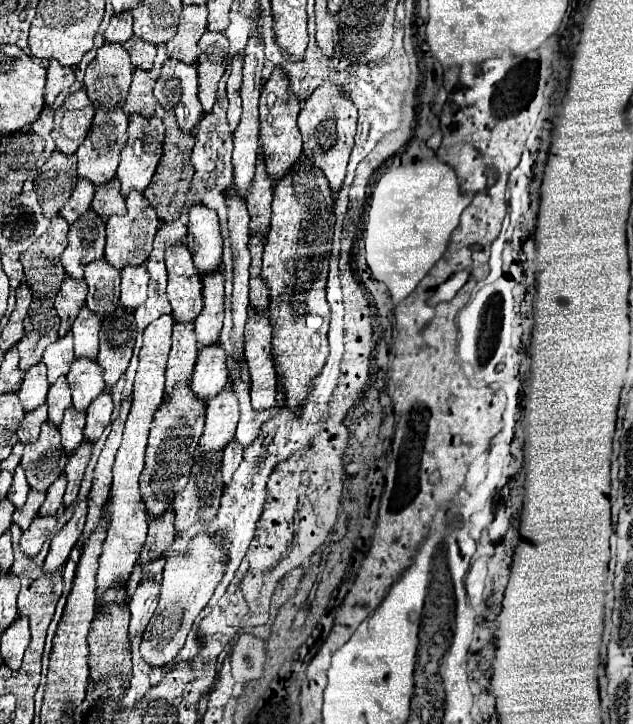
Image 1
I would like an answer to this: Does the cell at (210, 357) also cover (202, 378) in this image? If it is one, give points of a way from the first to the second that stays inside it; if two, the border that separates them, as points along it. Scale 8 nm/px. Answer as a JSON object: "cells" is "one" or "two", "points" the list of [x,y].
{"cells":"one","points":[[203,367]]}

